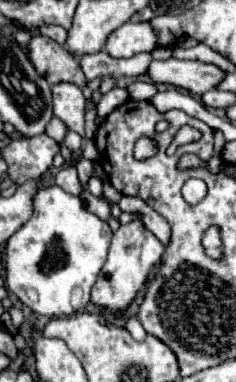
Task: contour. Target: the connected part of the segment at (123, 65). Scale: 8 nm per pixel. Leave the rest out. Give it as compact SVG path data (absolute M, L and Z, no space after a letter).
M99 51L93 55L83 55L81 69L87 81L93 81L97 77L101 79L117 77L119 79L119 77L147 75L151 61L153 61L151 53L139 53L130 59L115 59L109 53Z

